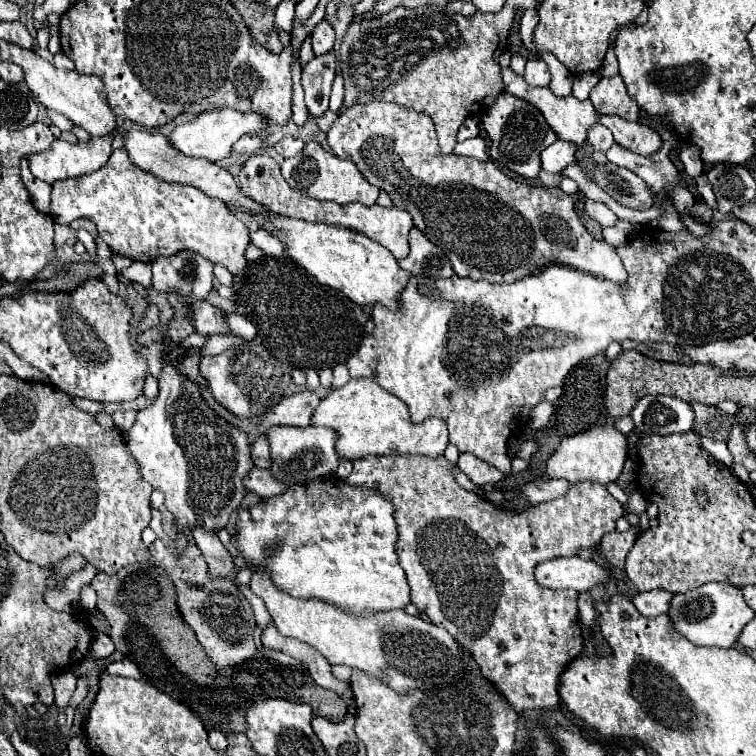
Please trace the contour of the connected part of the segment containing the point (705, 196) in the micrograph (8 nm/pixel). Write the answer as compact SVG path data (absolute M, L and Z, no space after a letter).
M706 173L696 177L696 185L698 185L698 193L702 196L703 201L713 210L717 209L716 197L714 195L710 179L706 177Z

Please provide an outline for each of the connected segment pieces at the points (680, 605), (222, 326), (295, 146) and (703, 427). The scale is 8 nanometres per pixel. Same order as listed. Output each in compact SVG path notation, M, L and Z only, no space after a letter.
M704 583L696 589L676 595L672 599L670 617L674 621L674 627L692 643L730 649L736 647L738 637L754 617L754 611L744 603L738 587L730 583Z
M204 301L196 305L194 311L196 319L196 331L202 335L226 335L228 333L228 321L220 307L214 307L212 303Z
M286 137L286 139L282 139L282 141L278 141L278 143L274 145L274 149L276 149L282 157L292 157L292 155L300 153L302 147L304 147L304 141L302 141L302 139L294 139L294 137Z
M692 403L690 405L694 415L696 415L696 427L694 431L698 435L716 439L716 441L726 441L730 435L730 429L736 423L734 415L728 415L724 411L720 411L718 407L710 407L710 405L702 405L702 403Z

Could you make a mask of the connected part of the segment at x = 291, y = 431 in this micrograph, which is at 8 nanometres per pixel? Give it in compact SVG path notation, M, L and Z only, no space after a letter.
M276 425L270 427L266 435L272 451L272 473L276 479L284 483L304 483L304 479L318 479L324 475L334 475L338 467L338 451L336 441L338 433L330 427L290 427L290 425Z

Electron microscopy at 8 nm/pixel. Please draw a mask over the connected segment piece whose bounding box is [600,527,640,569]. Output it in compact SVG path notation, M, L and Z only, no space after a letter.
M630 527L624 533L612 531L600 541L600 549L604 551L604 555L606 555L606 559L608 559L608 563L612 567L624 569L624 559L630 553L630 549L634 547L638 535L640 535L640 529L638 527Z

